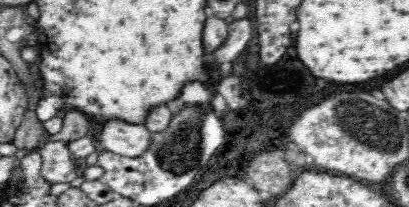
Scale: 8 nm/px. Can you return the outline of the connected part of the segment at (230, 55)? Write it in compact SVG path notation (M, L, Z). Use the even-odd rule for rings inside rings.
M249 17L235 19L229 23L229 36L222 46L213 52L213 58L217 60L213 66L222 62L233 62L241 53L245 52L247 44L253 38L254 28Z

